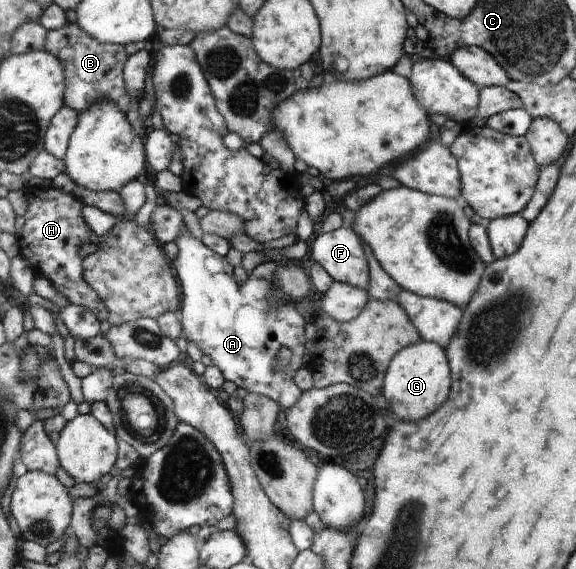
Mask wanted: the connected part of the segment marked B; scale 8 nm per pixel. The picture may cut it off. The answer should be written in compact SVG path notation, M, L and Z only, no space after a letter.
M76 23L64 25L62 28L47 31L43 50L59 58L65 68L64 104L83 113L96 101L110 101L116 103L123 112L131 108L131 98L123 79L124 68L129 56L125 46L103 43L92 38Z

